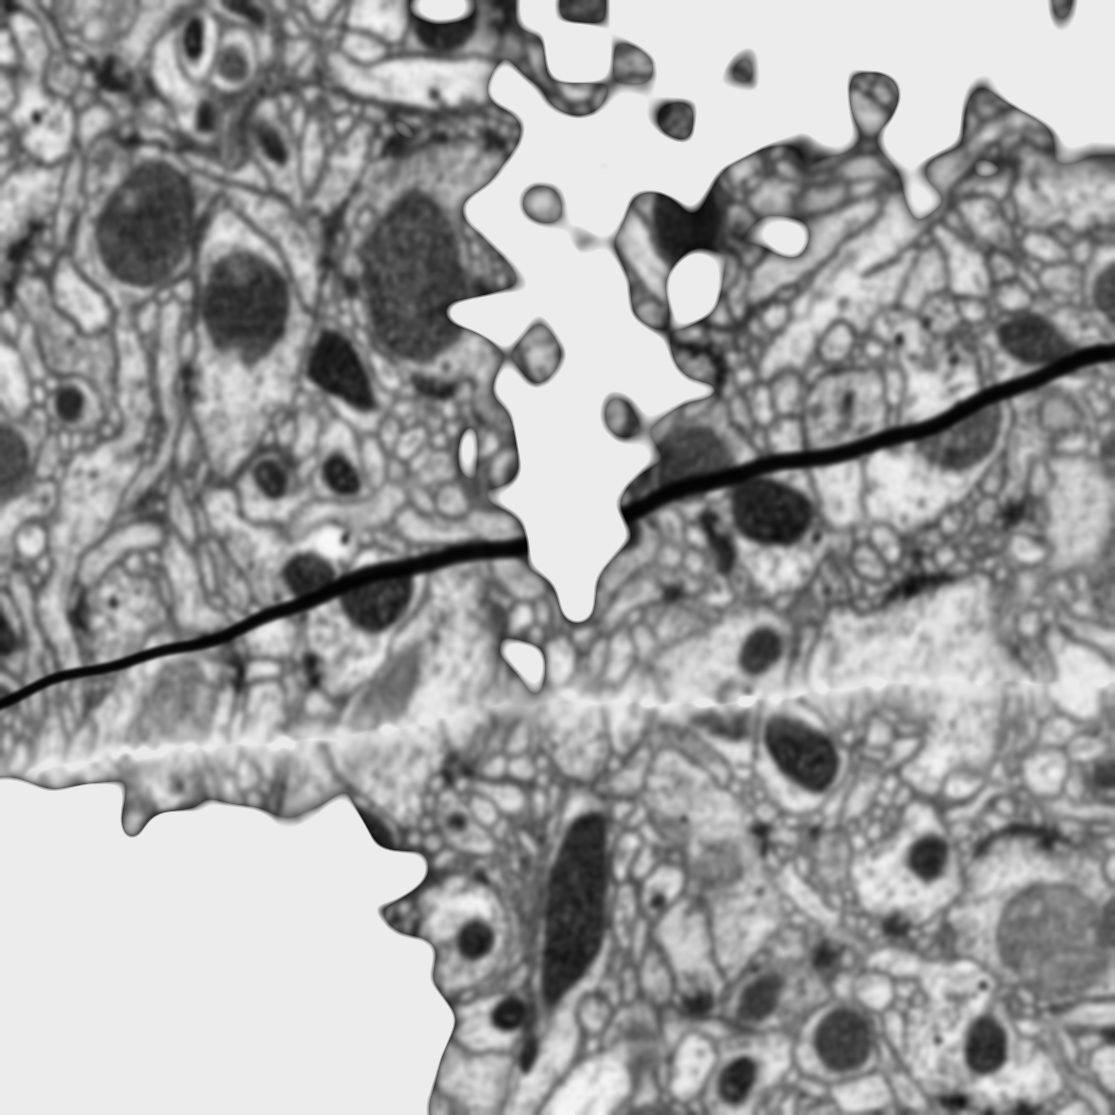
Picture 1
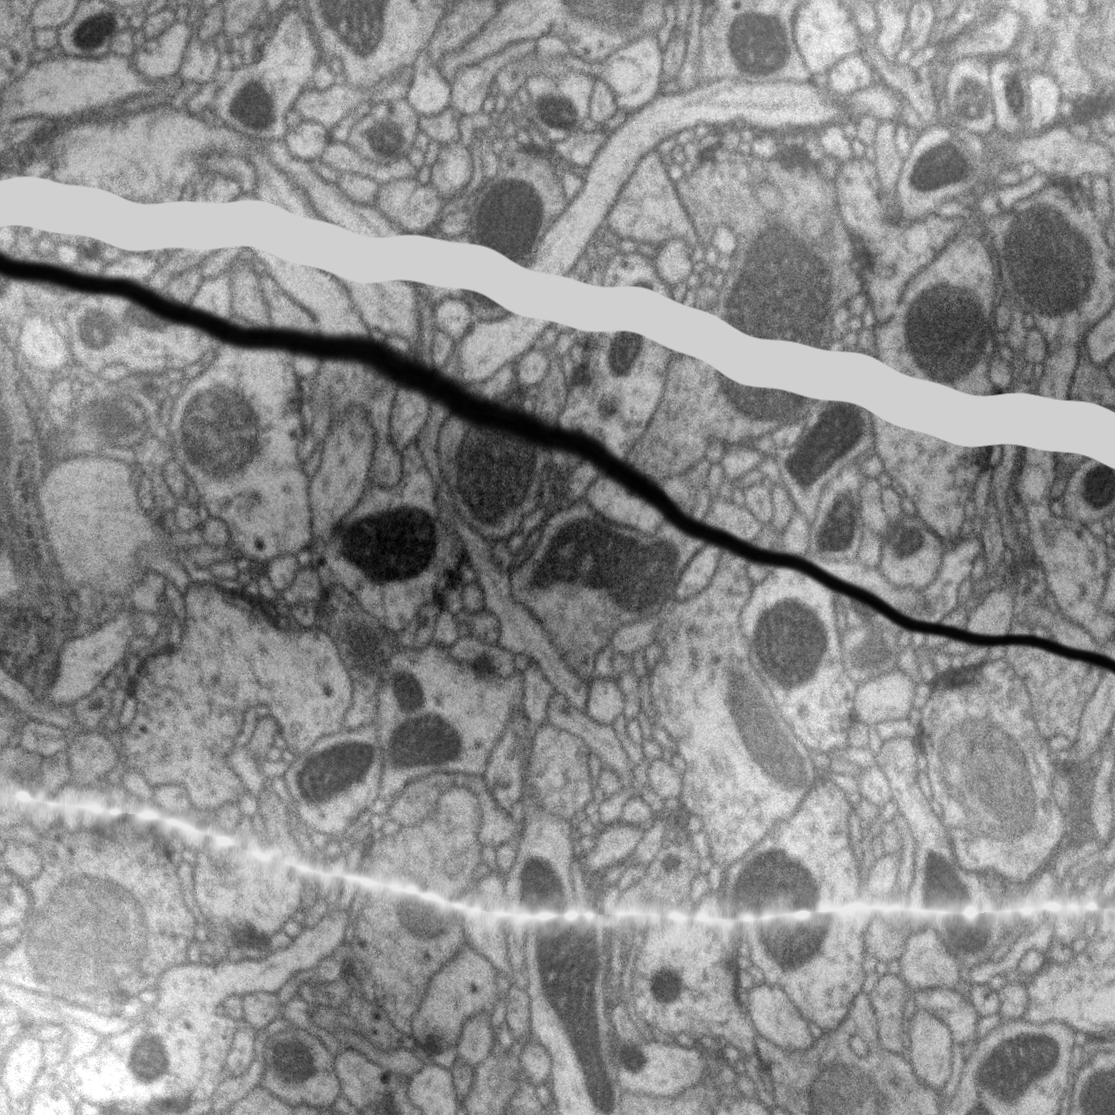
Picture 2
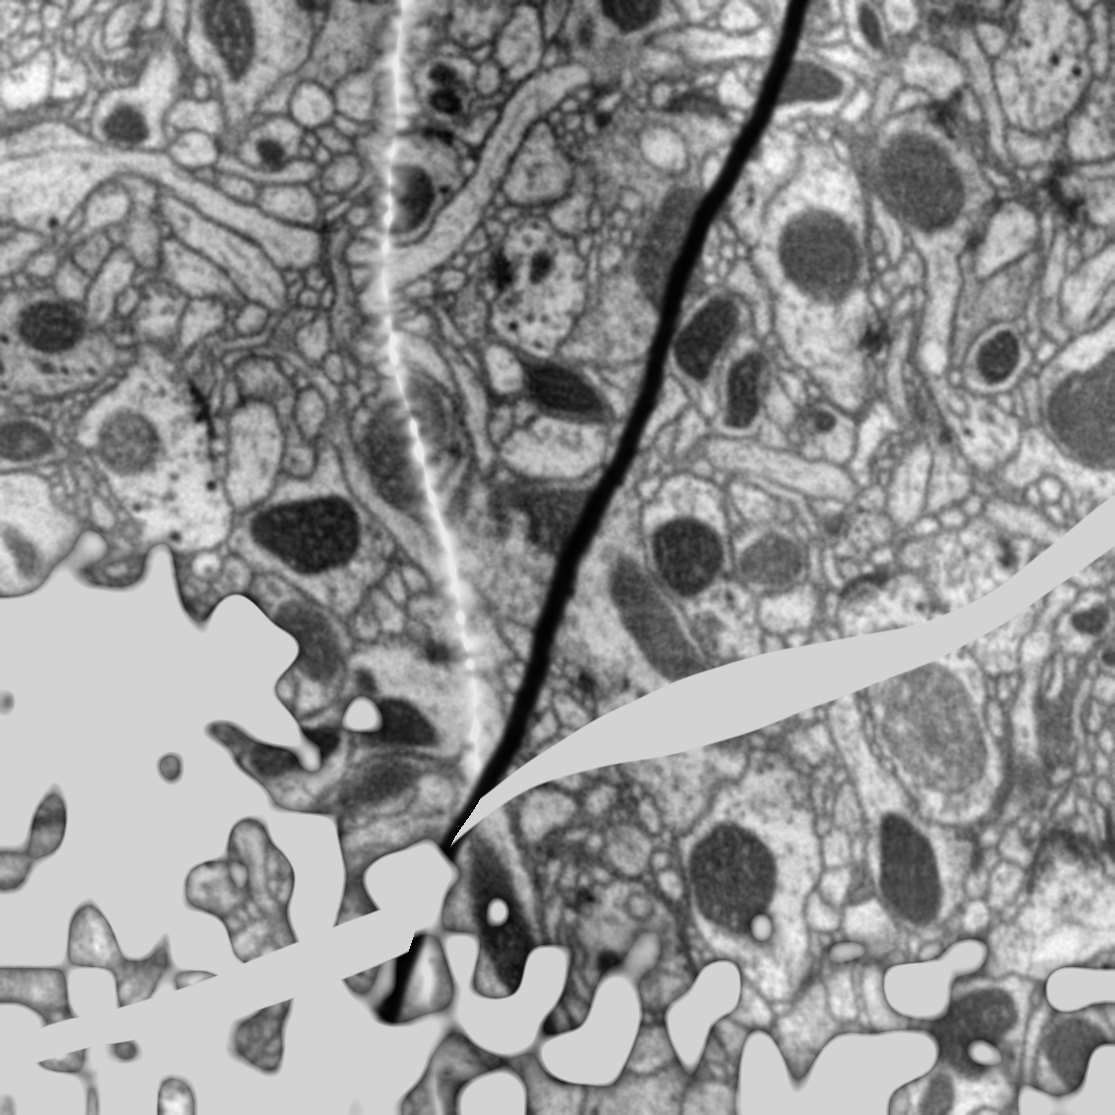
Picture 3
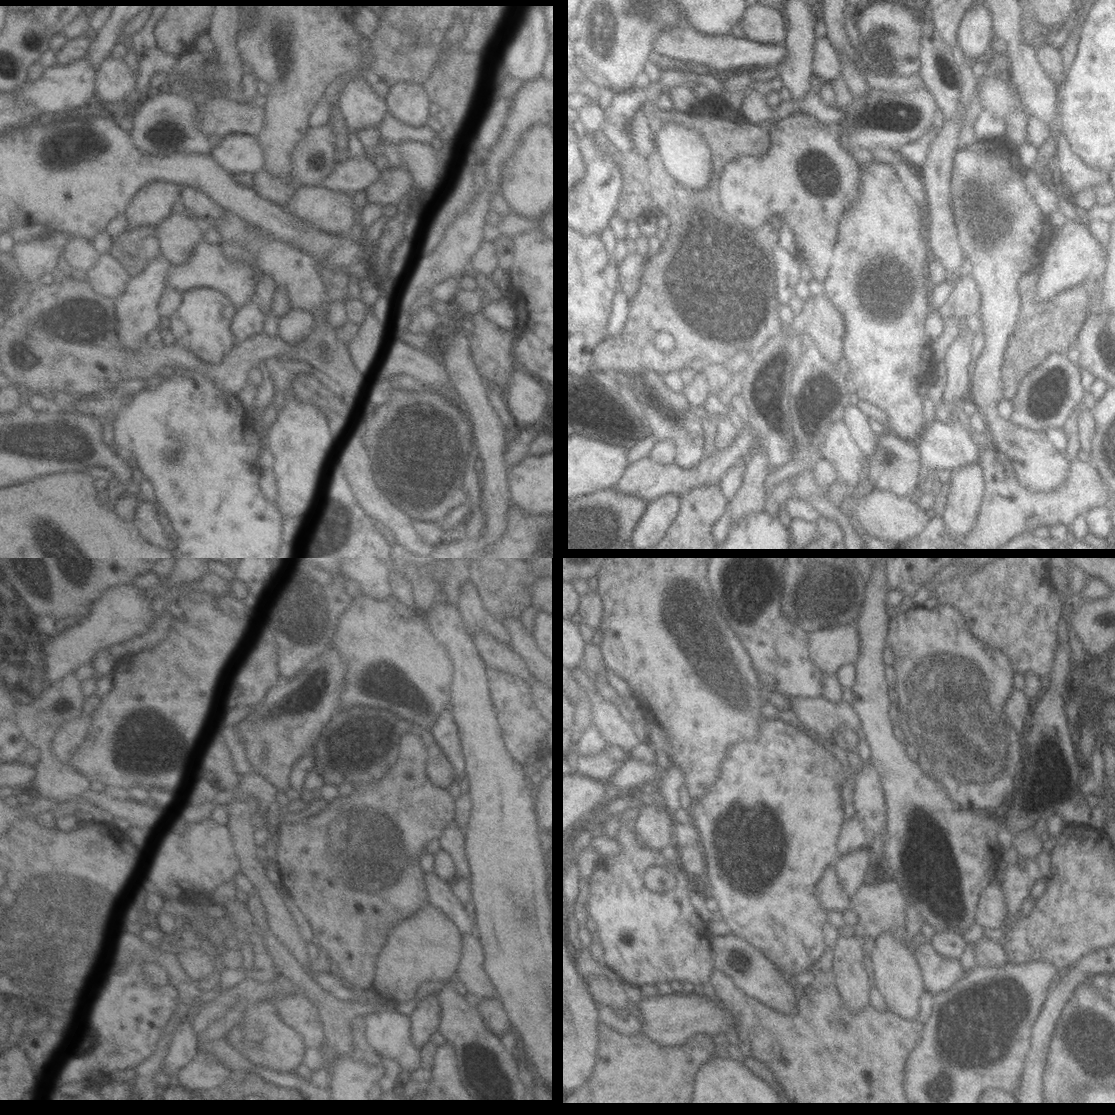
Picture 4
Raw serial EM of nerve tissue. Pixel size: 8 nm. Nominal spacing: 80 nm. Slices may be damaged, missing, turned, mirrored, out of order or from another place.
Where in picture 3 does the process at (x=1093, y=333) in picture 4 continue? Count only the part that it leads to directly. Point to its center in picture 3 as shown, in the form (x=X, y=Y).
(x=1049, y=311)

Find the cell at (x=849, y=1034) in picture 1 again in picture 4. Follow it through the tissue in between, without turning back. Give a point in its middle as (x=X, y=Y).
(x=266, y=1041)

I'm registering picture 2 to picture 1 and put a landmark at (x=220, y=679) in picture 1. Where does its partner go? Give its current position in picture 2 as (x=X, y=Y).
(x=938, y=740)

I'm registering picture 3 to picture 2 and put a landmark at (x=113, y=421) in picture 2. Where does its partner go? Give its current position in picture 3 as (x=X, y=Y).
(x=22, y=441)

